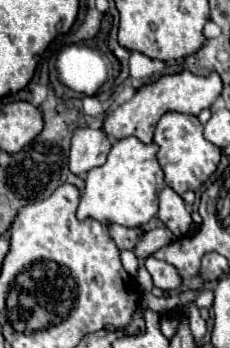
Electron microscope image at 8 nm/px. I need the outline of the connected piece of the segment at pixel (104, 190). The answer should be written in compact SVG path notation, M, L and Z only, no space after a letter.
M127 137L127 139L119 139L113 143L105 165L91 169L85 175L85 189L81 193L81 201L79 201L79 209L77 209L77 219L85 221L85 219L97 219L103 225L123 225L123 227L141 227L145 223L149 223L155 215L157 215L157 195L159 191L165 187L163 181L163 171L155 159L157 153L157 145L143 145L139 139L135 137Z

